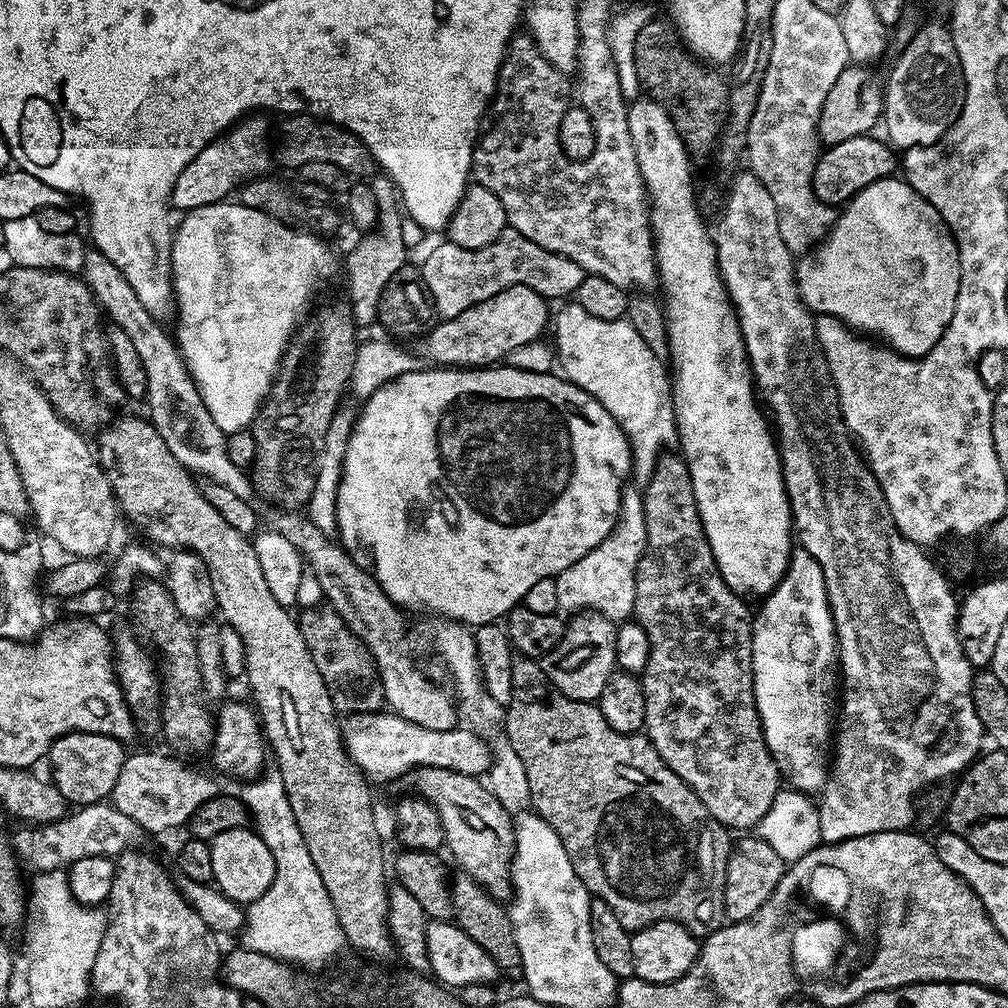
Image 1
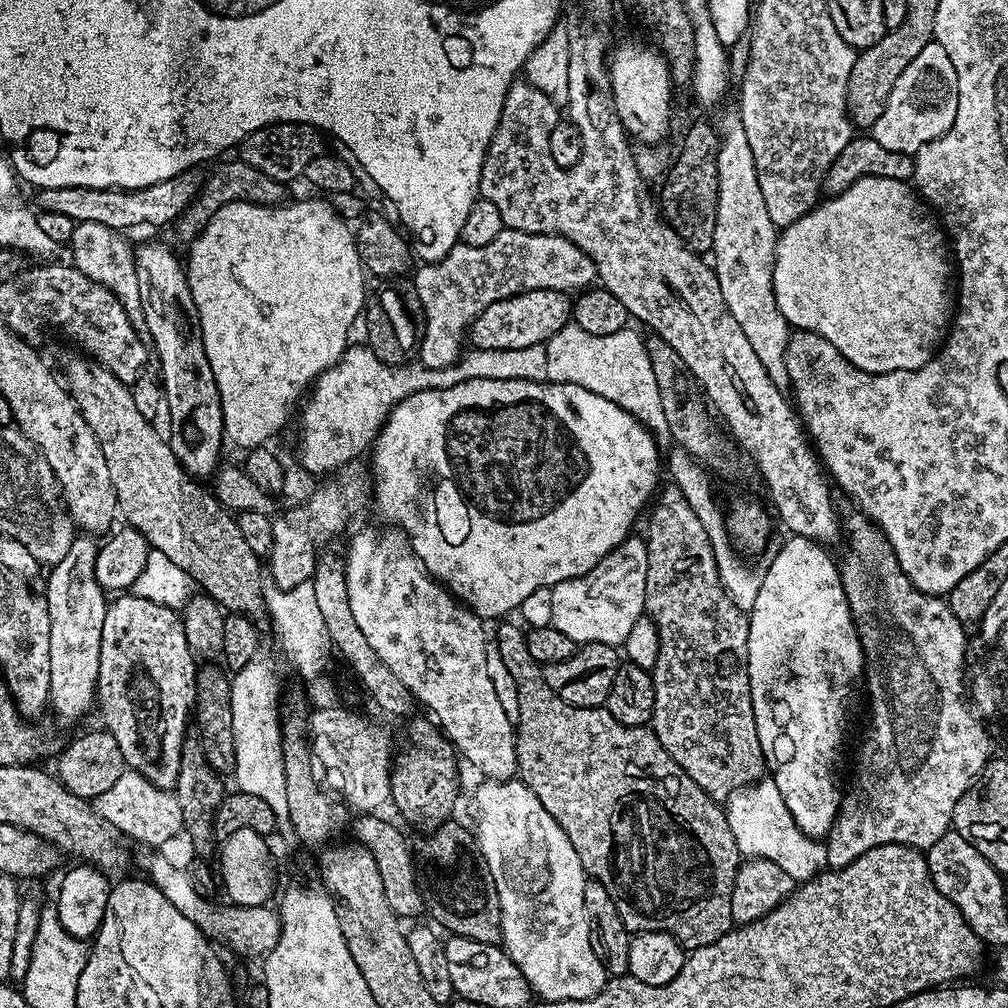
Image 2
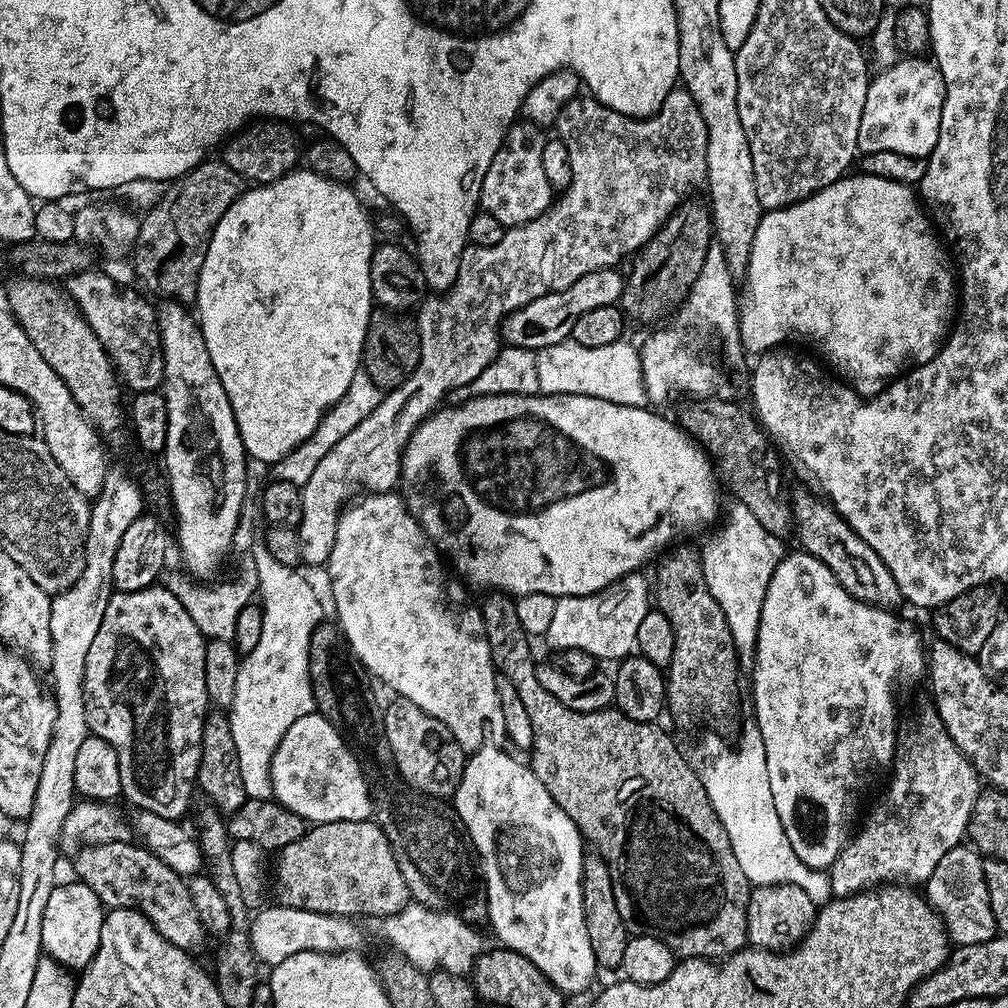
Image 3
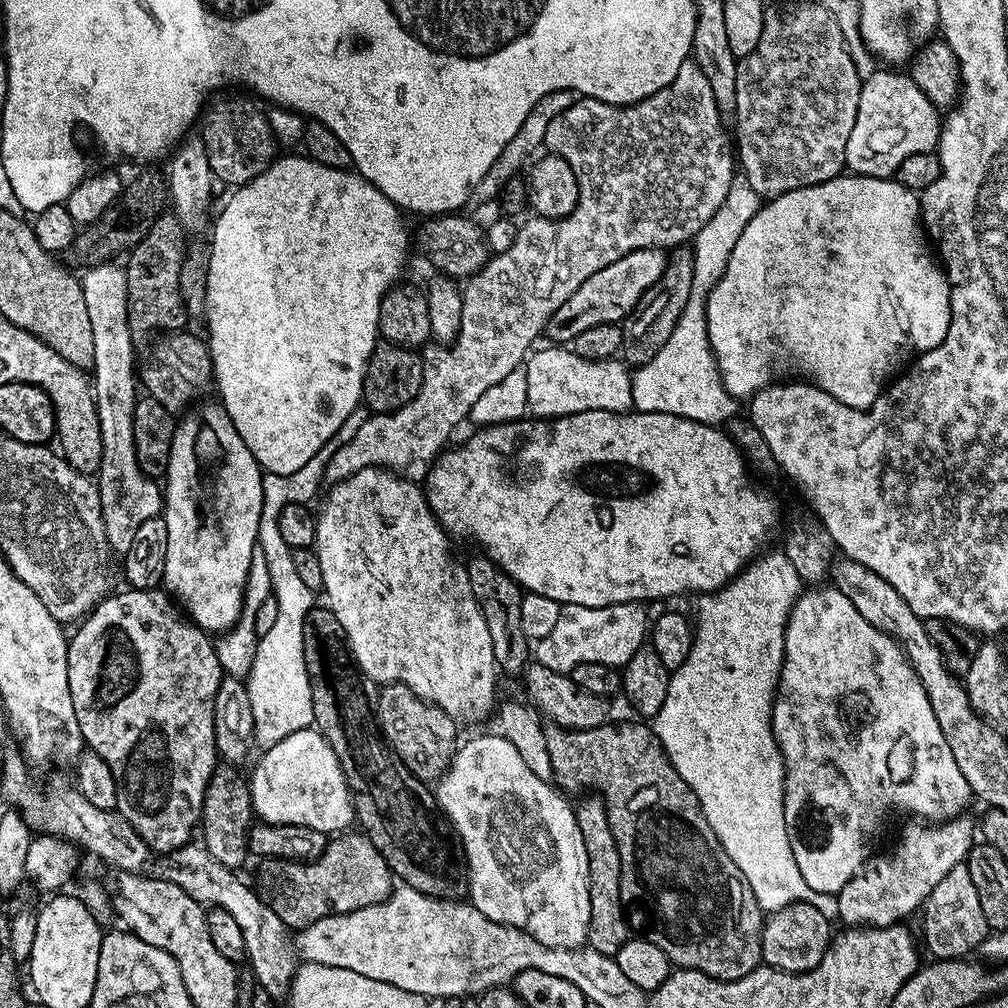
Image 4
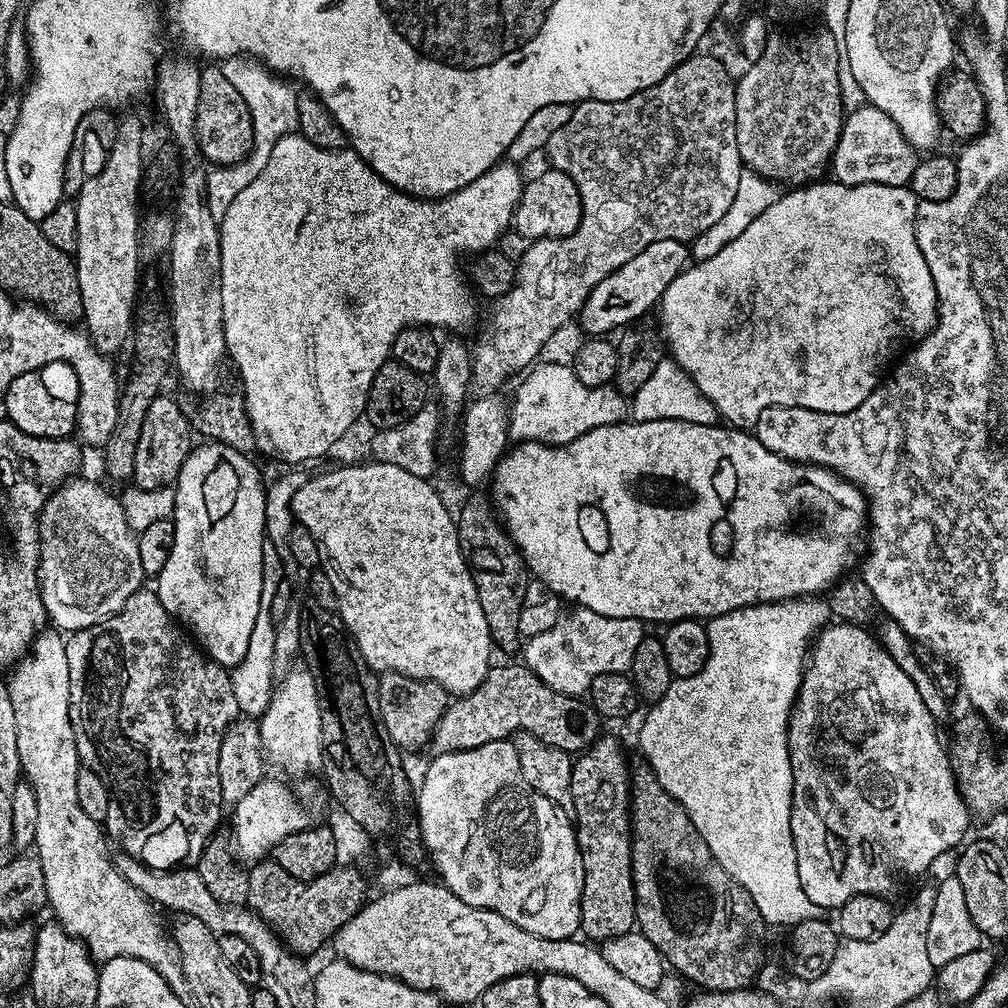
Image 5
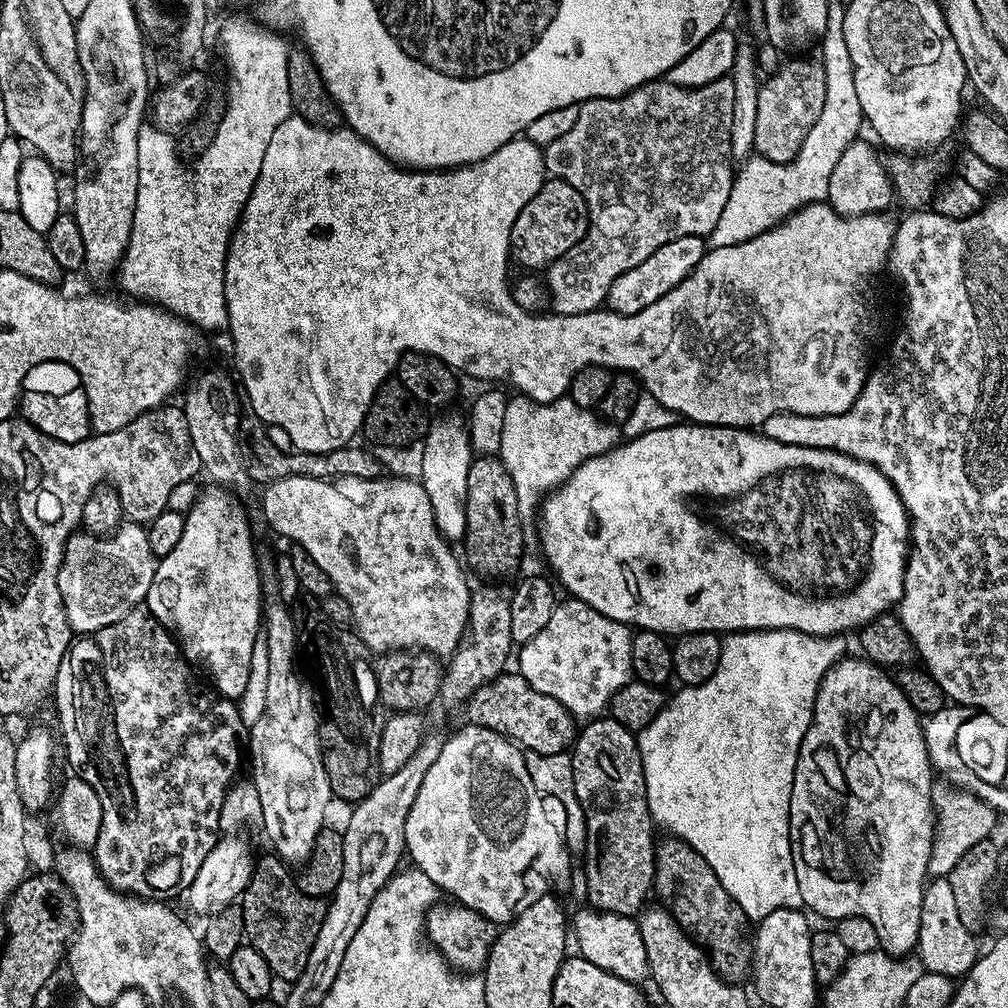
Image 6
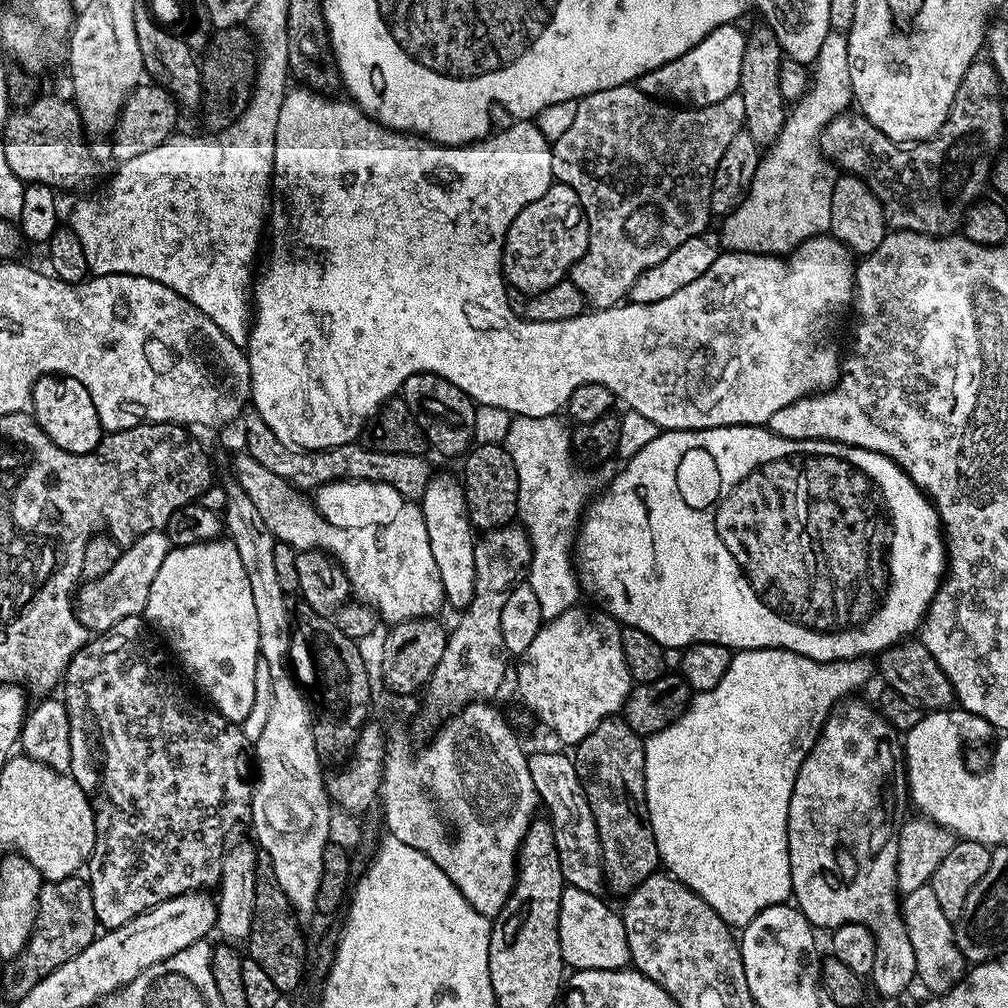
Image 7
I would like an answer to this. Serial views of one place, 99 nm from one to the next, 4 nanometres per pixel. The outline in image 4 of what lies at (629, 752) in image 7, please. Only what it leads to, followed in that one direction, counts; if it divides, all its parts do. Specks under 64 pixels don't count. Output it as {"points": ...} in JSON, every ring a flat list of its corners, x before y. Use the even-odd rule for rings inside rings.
{"points":[[595,794,583,797,584,801,575,805,574,811,578,830,582,830,582,843,586,846,588,859,588,889,590,890,590,922,588,923,587,947,598,950,598,954,616,957,618,950,630,938,628,918,624,915,624,904,620,901,620,859,614,834,606,814,603,800]]}

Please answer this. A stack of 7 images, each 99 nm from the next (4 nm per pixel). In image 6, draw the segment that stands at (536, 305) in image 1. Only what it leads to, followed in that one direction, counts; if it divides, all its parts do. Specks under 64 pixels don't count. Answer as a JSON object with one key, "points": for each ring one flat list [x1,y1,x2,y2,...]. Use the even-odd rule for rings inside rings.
{"points":[[702,236,674,238,674,242,666,242,666,246,654,250,654,254,646,258,646,262,634,266,634,270,626,270,626,274,622,274,616,279,614,286,610,286,606,301,607,311,629,316,644,312,646,306,654,306,658,298,670,294,670,290,677,288,691,274,705,251,706,240]]}

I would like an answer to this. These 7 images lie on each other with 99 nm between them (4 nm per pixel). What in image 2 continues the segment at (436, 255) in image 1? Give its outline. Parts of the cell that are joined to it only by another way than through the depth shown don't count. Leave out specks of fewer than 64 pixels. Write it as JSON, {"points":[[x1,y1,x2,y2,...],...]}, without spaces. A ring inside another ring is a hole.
{"points":[[505,228,486,246,455,244,446,258,433,264,421,263,414,272,424,317,418,360,428,367,446,367,455,363,462,356,460,347,464,340,466,344,466,333,476,316,502,298,530,290,558,290,572,294,589,287,596,279,594,262,565,236]]}

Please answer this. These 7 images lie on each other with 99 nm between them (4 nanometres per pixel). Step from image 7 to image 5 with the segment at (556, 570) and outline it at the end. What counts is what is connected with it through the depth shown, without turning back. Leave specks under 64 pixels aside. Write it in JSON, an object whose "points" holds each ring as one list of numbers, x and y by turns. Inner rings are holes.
{"points":[[567,363,539,364,523,377,525,380,517,386,512,404,510,400,507,423,508,435,513,441,533,440,539,444,569,444,591,428,603,424,622,424,629,419,629,397,623,396,615,386,586,386]]}

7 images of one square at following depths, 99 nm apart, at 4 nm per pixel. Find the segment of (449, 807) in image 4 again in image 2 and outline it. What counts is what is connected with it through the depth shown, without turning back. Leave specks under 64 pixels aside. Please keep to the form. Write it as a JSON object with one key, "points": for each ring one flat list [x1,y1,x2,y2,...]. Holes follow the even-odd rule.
{"points":[[513,778,510,780,488,780,477,790,474,835,480,854,484,857,484,864,488,867,494,886,498,890,498,902,502,910,502,934,504,935,502,947,508,953,509,958,516,963,518,970,522,970,522,974,528,985,531,986,533,993,540,1000,585,1000,586,998,594,998,594,994,598,994,604,989,610,977,604,971,598,954,594,954,594,946,590,946,590,926,586,922,586,906,582,902,586,879,584,867,582,862,578,862,578,854,574,854,574,846,570,846,570,838,566,838,566,830,562,830,562,826,558,826,558,822,554,822,554,818,550,818,546,806,542,806,542,802,538,802,538,798,534,798,534,790,526,787,519,778]]}

